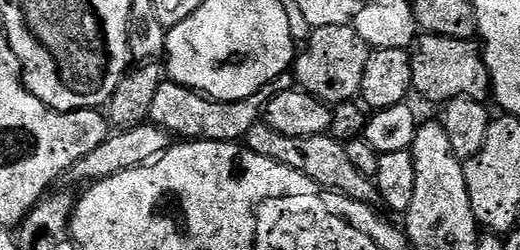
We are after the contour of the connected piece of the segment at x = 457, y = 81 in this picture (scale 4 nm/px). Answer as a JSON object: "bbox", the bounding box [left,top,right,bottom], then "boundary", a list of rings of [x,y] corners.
{"bbox":[411,35,491,103],"boundary":[[[423,35],[416,40],[411,54],[411,87],[427,101],[446,103],[458,97],[472,97],[486,102],[491,93],[491,75],[483,58],[483,50],[474,40]]]}

